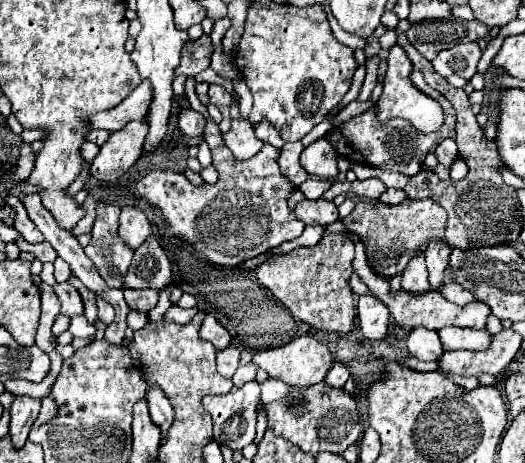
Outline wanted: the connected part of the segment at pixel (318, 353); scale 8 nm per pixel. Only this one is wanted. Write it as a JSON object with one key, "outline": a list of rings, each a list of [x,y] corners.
{"outline":[[[305,335],[305,337],[297,337],[295,341],[291,341],[283,347],[275,347],[271,351],[257,351],[253,355],[253,363],[259,369],[267,371],[269,377],[275,377],[287,385],[311,385],[311,383],[319,383],[325,379],[327,371],[333,365],[333,357],[321,341]]]}

